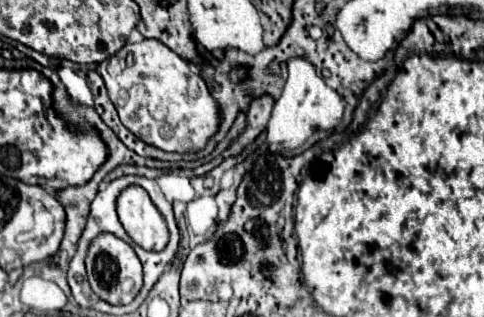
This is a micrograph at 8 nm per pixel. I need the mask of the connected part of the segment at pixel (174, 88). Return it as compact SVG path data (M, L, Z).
M142 39L138 43L126 43L118 53L104 59L98 65L98 73L102 75L108 95L118 111L120 121L144 143L154 145L164 151L178 151L178 153L190 153L200 151L206 141L216 133L220 117L218 117L218 105L208 93L208 87L204 79L190 69L190 63L178 57L174 51L170 51L164 43L156 39Z

